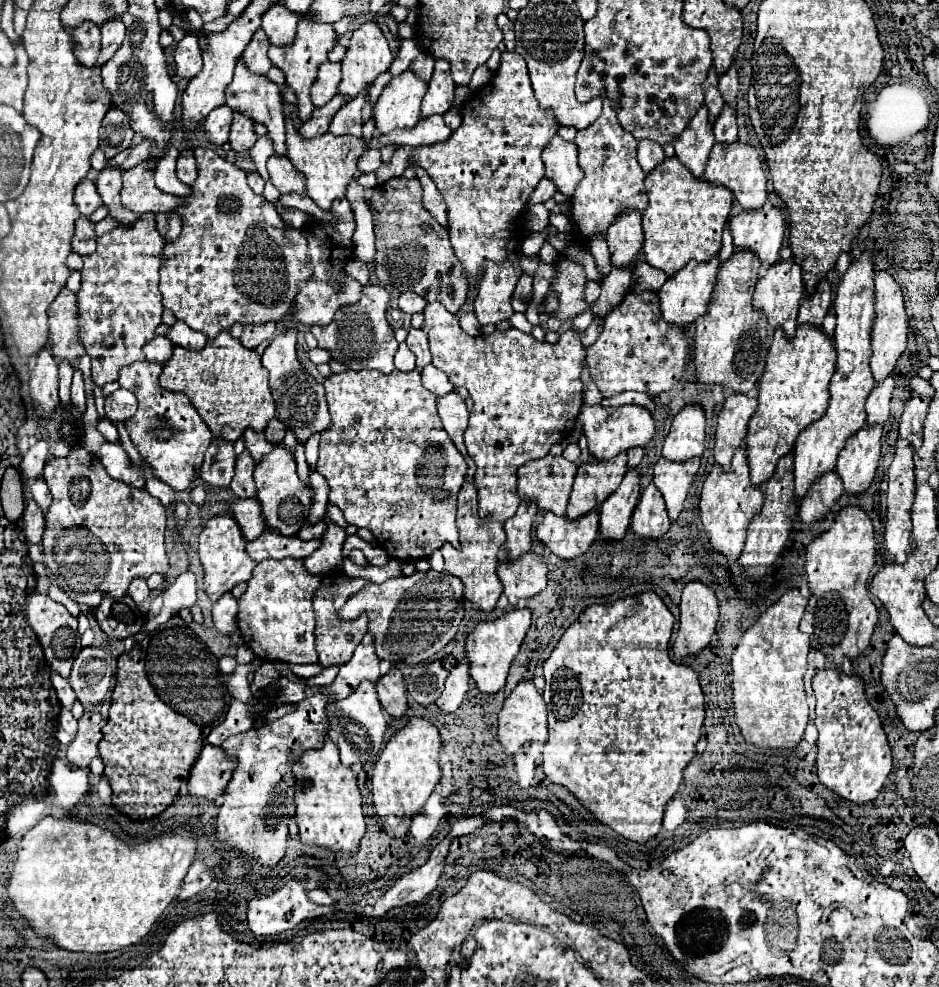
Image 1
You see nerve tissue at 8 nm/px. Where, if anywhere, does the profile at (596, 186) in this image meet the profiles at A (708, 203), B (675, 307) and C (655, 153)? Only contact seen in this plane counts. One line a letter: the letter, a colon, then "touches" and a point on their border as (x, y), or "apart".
A: touches (646, 192)
B: apart
C: touches (637, 159)

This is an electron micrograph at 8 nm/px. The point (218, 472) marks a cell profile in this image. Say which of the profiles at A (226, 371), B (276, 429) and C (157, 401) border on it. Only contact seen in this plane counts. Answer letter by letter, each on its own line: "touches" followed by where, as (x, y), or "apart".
A: touches (223, 439)
B: apart
C: touches (203, 456)

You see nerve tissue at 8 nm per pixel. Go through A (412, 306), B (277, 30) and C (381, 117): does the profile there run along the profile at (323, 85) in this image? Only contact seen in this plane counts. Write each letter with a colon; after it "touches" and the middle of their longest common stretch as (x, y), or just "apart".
A: apart
B: apart
C: apart

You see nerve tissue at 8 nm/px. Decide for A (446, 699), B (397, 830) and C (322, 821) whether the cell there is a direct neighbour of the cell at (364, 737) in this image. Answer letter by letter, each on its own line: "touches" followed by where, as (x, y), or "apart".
A: apart
B: touches (379, 754)
C: touches (338, 751)

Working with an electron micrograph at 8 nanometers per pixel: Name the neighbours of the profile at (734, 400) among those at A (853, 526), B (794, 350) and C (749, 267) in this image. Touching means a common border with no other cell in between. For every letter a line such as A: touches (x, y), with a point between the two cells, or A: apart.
A: apart
B: touches (750, 419)
C: touches (736, 392)

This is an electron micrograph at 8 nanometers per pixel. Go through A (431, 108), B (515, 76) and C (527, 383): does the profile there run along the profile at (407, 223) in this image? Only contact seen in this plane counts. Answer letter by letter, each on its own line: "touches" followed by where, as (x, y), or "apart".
A: apart
B: touches (457, 259)
C: touches (444, 306)

